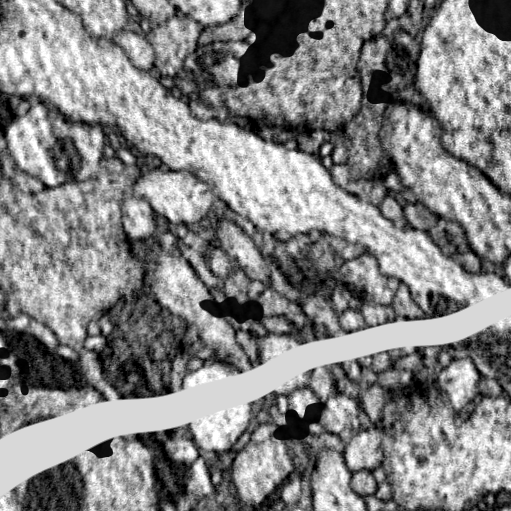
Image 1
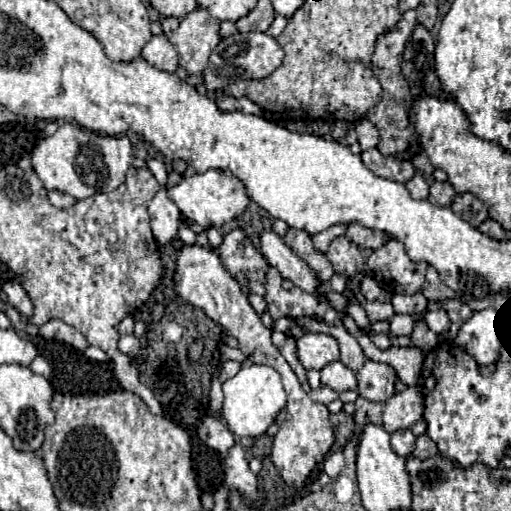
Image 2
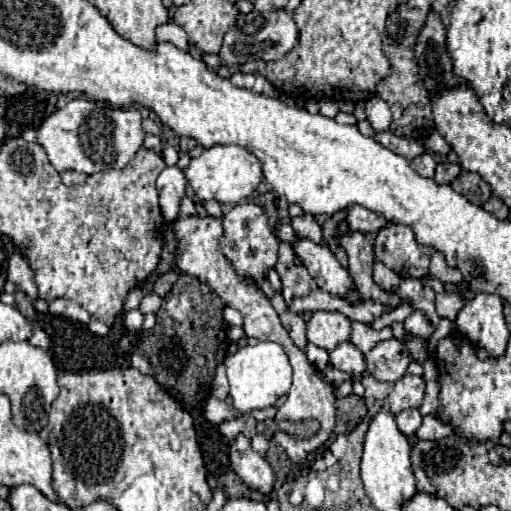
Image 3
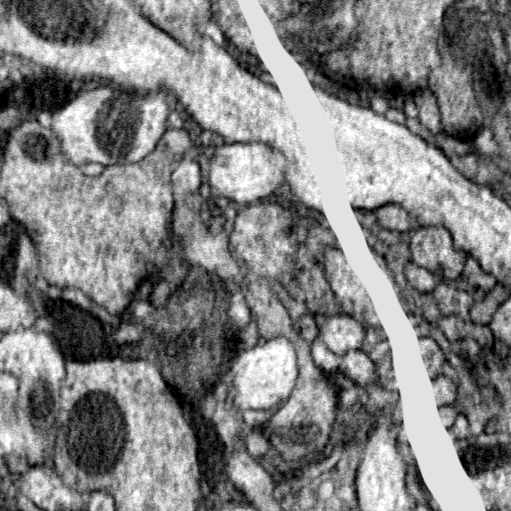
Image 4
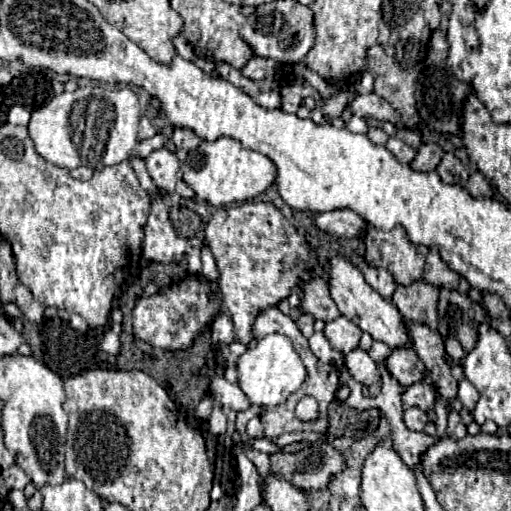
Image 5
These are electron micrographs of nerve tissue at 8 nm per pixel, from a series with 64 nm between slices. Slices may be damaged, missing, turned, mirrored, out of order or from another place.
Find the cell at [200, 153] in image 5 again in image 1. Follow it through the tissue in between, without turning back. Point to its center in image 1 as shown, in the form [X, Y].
[181, 198]

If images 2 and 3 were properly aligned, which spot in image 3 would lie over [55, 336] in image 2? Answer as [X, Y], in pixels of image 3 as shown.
[61, 311]

